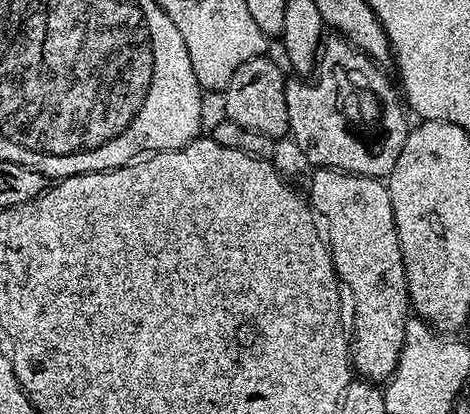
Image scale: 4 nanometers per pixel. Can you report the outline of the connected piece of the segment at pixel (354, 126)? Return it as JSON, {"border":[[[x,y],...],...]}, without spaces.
{"border":[[[333,35],[330,41],[328,38],[324,42],[320,50],[315,76],[312,79],[286,80],[288,136],[293,137],[295,143],[299,143],[299,148],[303,150],[303,155],[307,155],[310,166],[341,169],[344,173],[364,177],[388,178],[399,159],[399,151],[403,151],[403,143],[411,125],[410,122],[405,122],[406,106],[399,100],[395,89],[393,94],[384,71],[377,65],[380,64],[374,58],[356,49],[344,36]]]}

